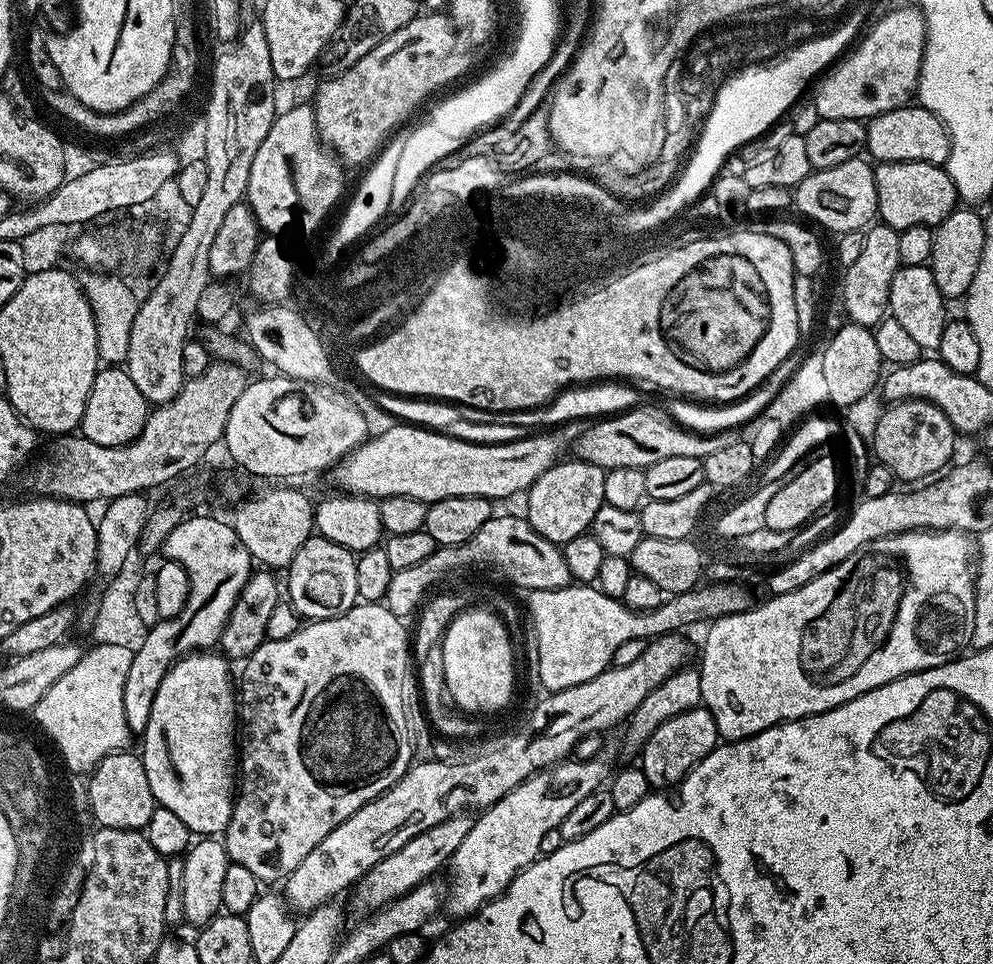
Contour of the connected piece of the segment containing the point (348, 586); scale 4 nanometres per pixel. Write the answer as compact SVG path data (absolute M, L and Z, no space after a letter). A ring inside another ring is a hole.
M314 534L306 542L302 542L302 550L294 554L294 562L290 562L286 576L287 599L297 616L305 621L338 618L358 602L356 556L350 549L338 546L338 542L330 542L319 534Z

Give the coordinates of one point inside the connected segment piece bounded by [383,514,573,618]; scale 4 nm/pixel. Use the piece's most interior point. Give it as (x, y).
(508, 545)

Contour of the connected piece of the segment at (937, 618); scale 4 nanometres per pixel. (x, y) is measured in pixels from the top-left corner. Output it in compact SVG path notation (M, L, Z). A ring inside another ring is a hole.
M913 530L899 532L881 540L871 540L866 546L854 550L850 558L838 562L826 574L806 582L798 590L790 590L790 594L781 596L769 595L765 604L757 603L746 612L730 614L707 625L708 637L704 640L704 653L700 656L698 667L702 678L702 694L700 695L703 707L708 708L713 715L717 726L719 739L724 742L745 740L775 724L782 724L786 720L801 720L807 716L817 716L829 712L831 708L842 706L862 694L875 688L886 686L903 676L915 672L925 672L927 668L937 668L948 663L961 651L963 644L967 645L972 638L974 622L976 621L976 573L974 560L968 555L973 555L974 544L963 532L951 530Z

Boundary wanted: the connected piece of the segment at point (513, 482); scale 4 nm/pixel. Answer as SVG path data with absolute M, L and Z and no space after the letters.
M396 422L393 428L373 435L359 444L354 451L346 454L331 468L333 489L350 496L367 496L377 502L391 496L418 498L425 502L454 498L455 496L481 496L493 502L507 496L527 493L532 484L546 470L561 459L560 440L556 436L528 434L525 440L508 440L505 444L471 444L468 440L455 440L443 436L440 430L429 430L407 422Z

